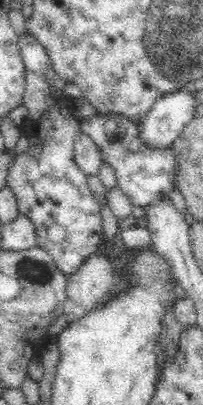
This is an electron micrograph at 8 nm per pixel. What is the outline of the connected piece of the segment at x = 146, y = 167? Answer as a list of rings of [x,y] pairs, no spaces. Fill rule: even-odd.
[[[97,113],[90,119],[78,120],[78,130],[96,144],[103,163],[115,170],[117,188],[128,196],[132,205],[159,205],[170,197],[170,191],[178,183],[179,151],[175,151],[174,144],[158,144],[154,147],[147,143],[143,139],[143,119]]]

